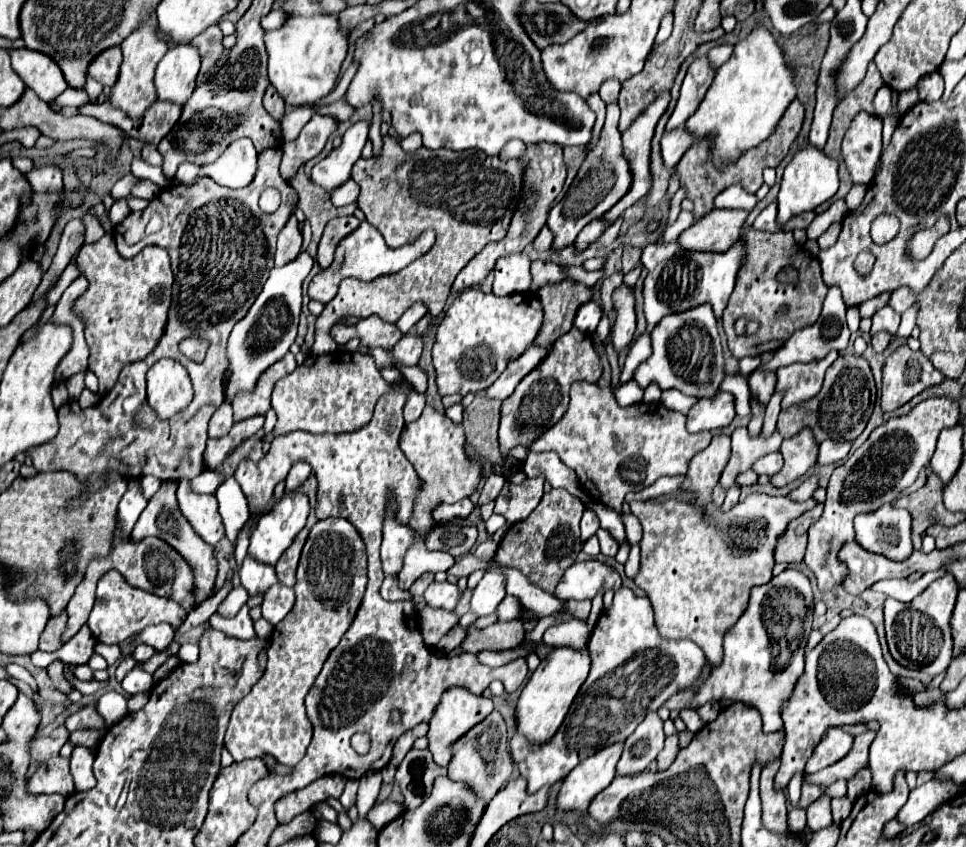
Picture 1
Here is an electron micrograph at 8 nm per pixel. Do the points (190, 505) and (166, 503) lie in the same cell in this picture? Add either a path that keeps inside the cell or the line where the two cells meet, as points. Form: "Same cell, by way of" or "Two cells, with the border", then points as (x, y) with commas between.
Two cells, with the border (177, 481), (176, 498), (178, 499), (181, 513), (191, 524), (192, 530), (195, 530), (196, 534), (199, 534), (204, 542), (214, 546)

